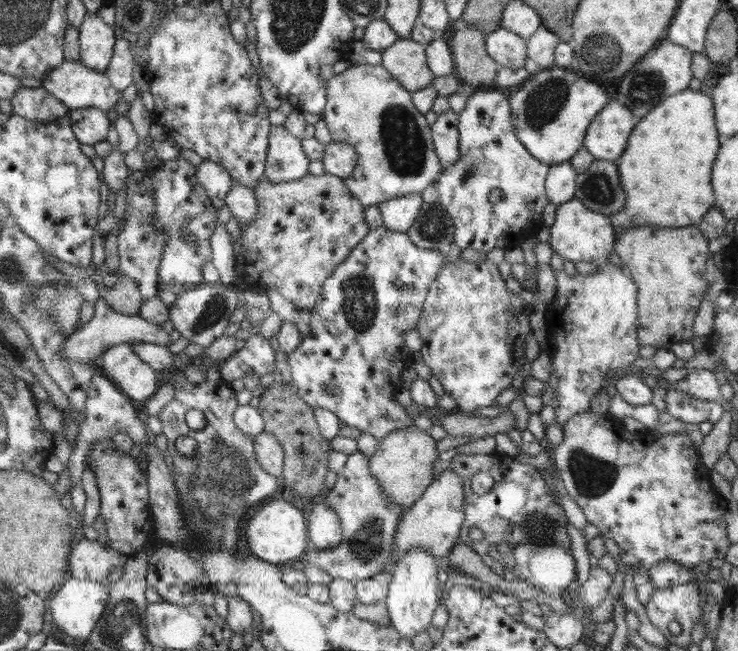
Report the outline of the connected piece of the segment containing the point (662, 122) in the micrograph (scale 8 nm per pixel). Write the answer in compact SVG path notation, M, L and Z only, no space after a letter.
M690 88L661 101L630 133L624 154L616 165L620 170L622 191L627 194L627 206L609 217L618 238L635 226L684 227L697 225L702 217L715 206L711 174L722 139L716 131L713 100L706 94Z

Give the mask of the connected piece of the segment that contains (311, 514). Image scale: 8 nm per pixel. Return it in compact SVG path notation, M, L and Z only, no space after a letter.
M324 500L316 503L312 510L306 510L306 513L310 545L320 551L338 546L343 530L334 509Z

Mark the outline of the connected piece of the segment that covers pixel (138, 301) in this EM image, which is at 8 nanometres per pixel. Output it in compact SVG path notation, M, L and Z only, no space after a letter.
M119 270L114 273L117 277L114 289L105 294L108 304L125 315L138 315L143 303L138 284Z

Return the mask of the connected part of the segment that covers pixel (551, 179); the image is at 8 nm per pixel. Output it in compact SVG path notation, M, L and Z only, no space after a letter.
M565 161L559 164L550 165L548 176L545 178L546 195L548 201L558 206L575 198L576 177L570 162Z

